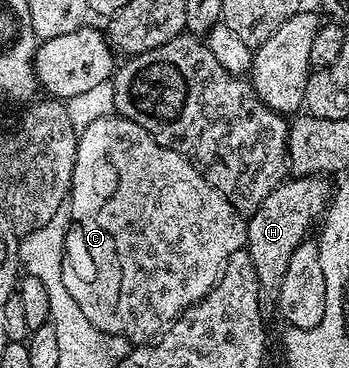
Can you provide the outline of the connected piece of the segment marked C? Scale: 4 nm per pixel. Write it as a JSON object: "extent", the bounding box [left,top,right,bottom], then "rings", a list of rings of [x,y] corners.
{"extent":[62,114,248,346],"rings":[[[113,114],[106,118],[98,118],[90,122],[79,133],[76,141],[76,161],[72,171],[72,186],[66,201],[66,211],[70,217],[68,233],[64,239],[64,257],[62,258],[62,282],[66,282],[66,290],[70,290],[70,298],[78,302],[78,310],[90,318],[98,330],[109,332],[115,336],[124,336],[133,345],[139,346],[145,342],[151,342],[168,327],[172,321],[209,292],[218,282],[220,273],[224,270],[224,263],[230,258],[230,254],[245,251],[248,242],[248,226],[245,217],[226,197],[214,186],[210,186],[200,176],[200,169],[193,164],[187,156],[179,156],[174,150],[166,146],[158,146],[142,126],[127,120],[124,116]]]}

